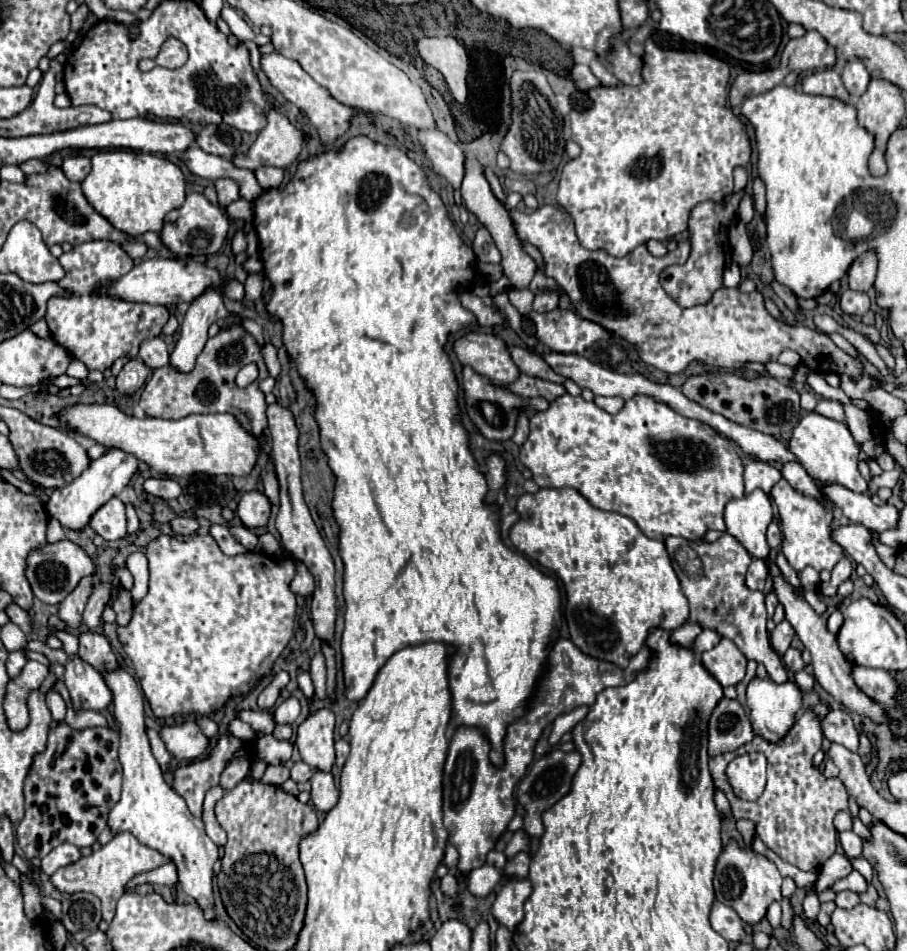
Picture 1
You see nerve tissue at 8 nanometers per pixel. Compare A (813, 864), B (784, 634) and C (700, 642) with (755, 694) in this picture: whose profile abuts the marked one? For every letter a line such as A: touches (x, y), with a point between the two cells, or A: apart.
A: touches (782, 736)
B: apart
C: apart

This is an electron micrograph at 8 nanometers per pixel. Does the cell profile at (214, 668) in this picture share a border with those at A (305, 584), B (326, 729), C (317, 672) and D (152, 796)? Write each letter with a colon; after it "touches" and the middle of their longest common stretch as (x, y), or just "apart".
A: touches (293, 577)
B: apart
C: apart
D: touches (140, 686)

